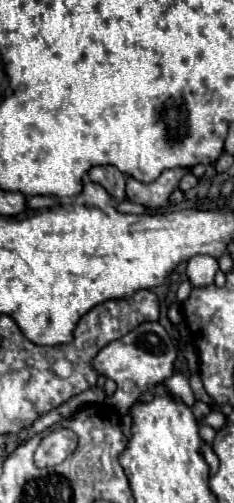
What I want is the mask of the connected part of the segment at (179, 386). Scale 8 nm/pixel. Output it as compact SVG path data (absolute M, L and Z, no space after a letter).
M176 370L176 372L164 382L164 386L166 386L174 396L180 396L184 404L188 404L188 406L194 404L194 394L192 394L192 390L190 390L188 376L186 376L186 374L182 374L182 372Z

